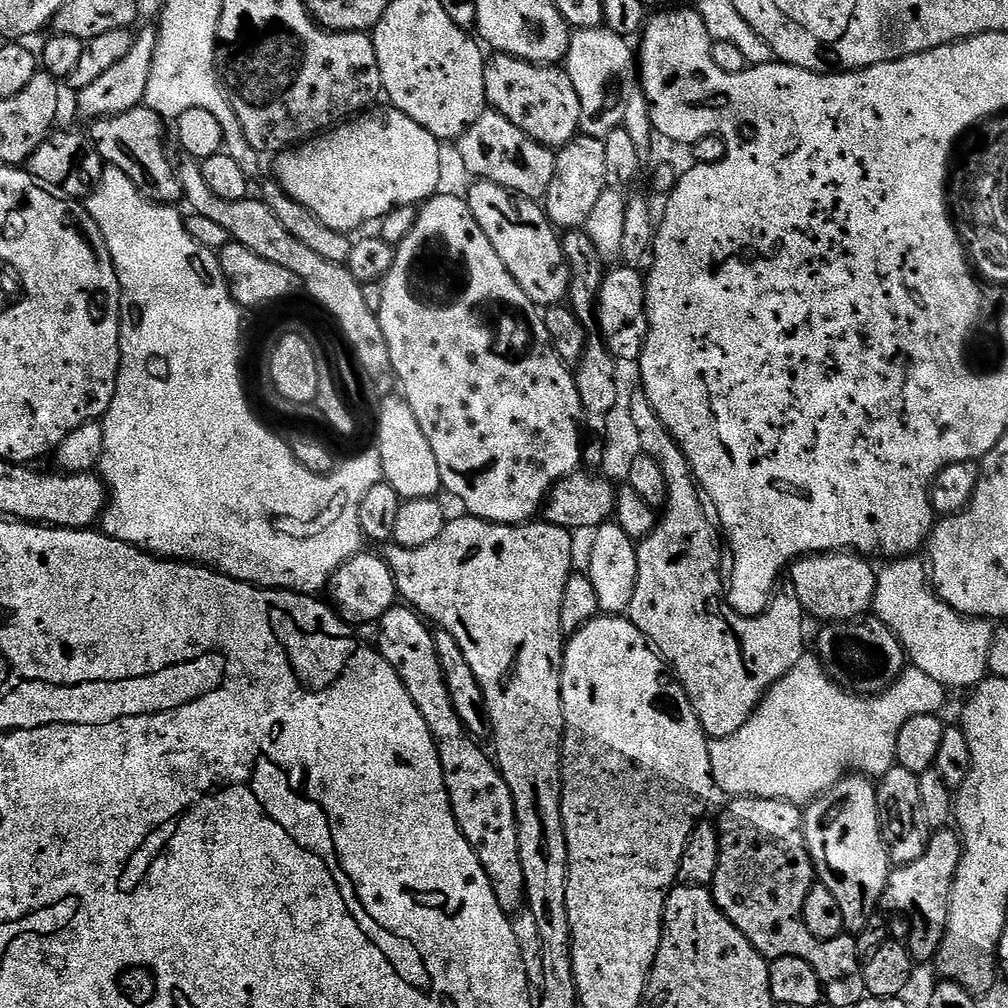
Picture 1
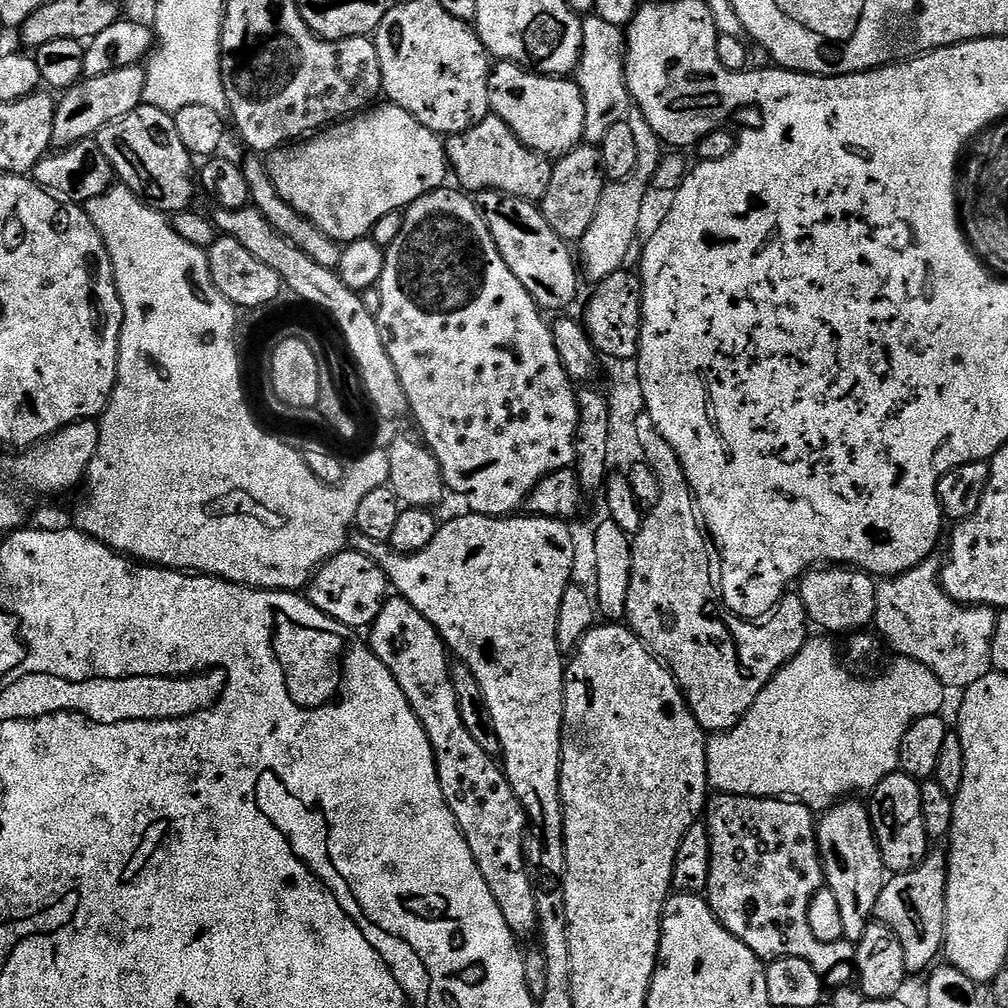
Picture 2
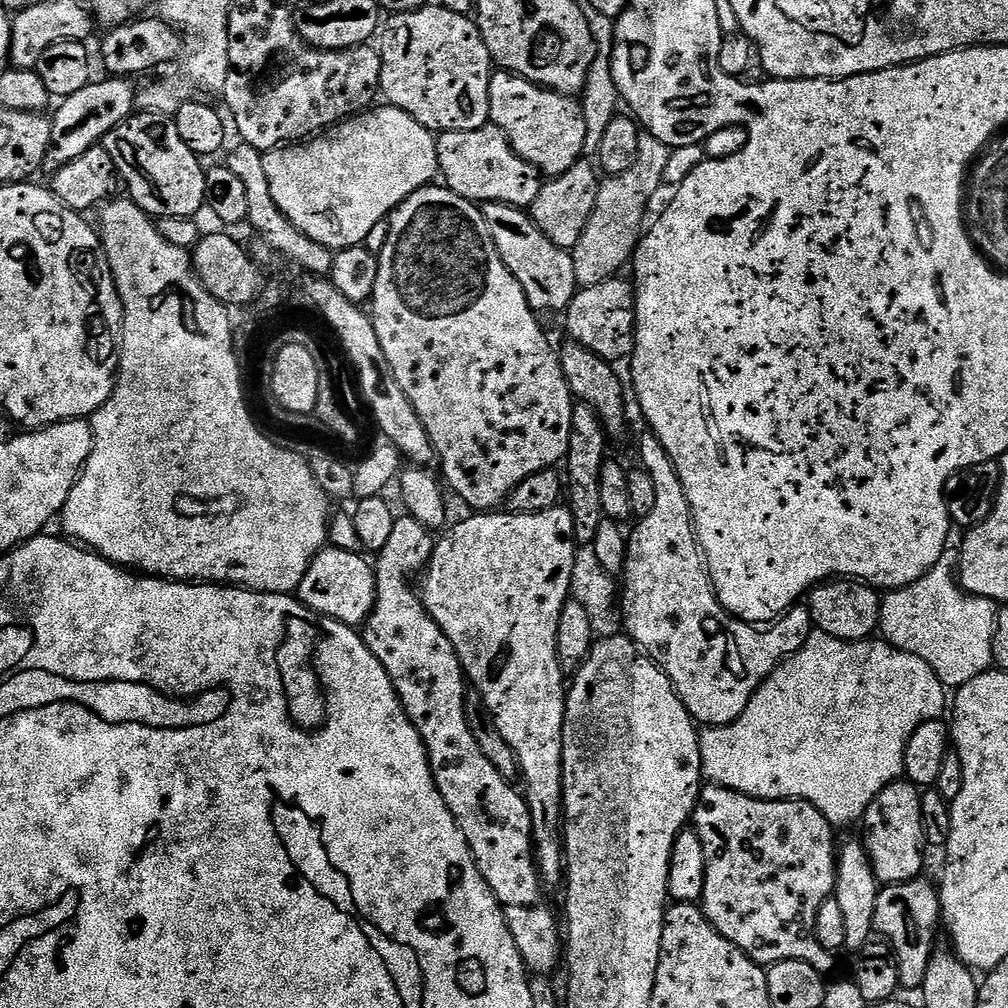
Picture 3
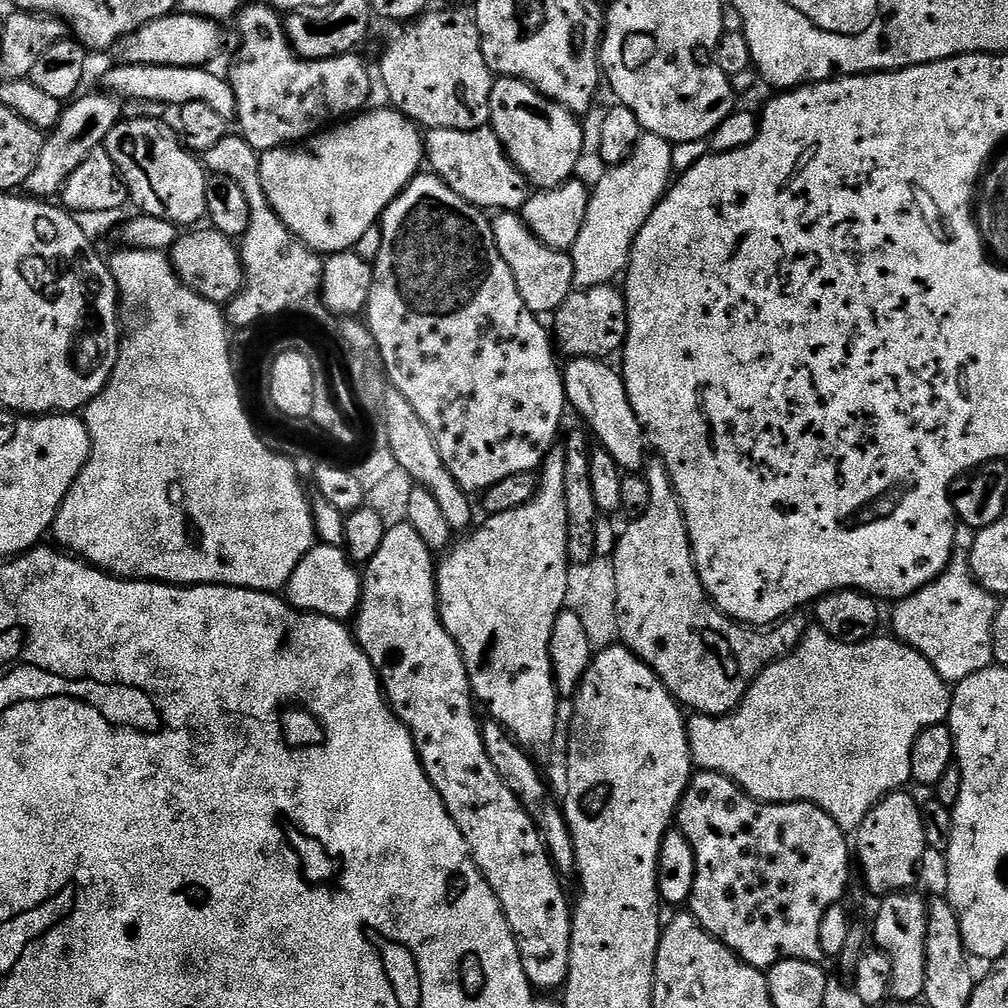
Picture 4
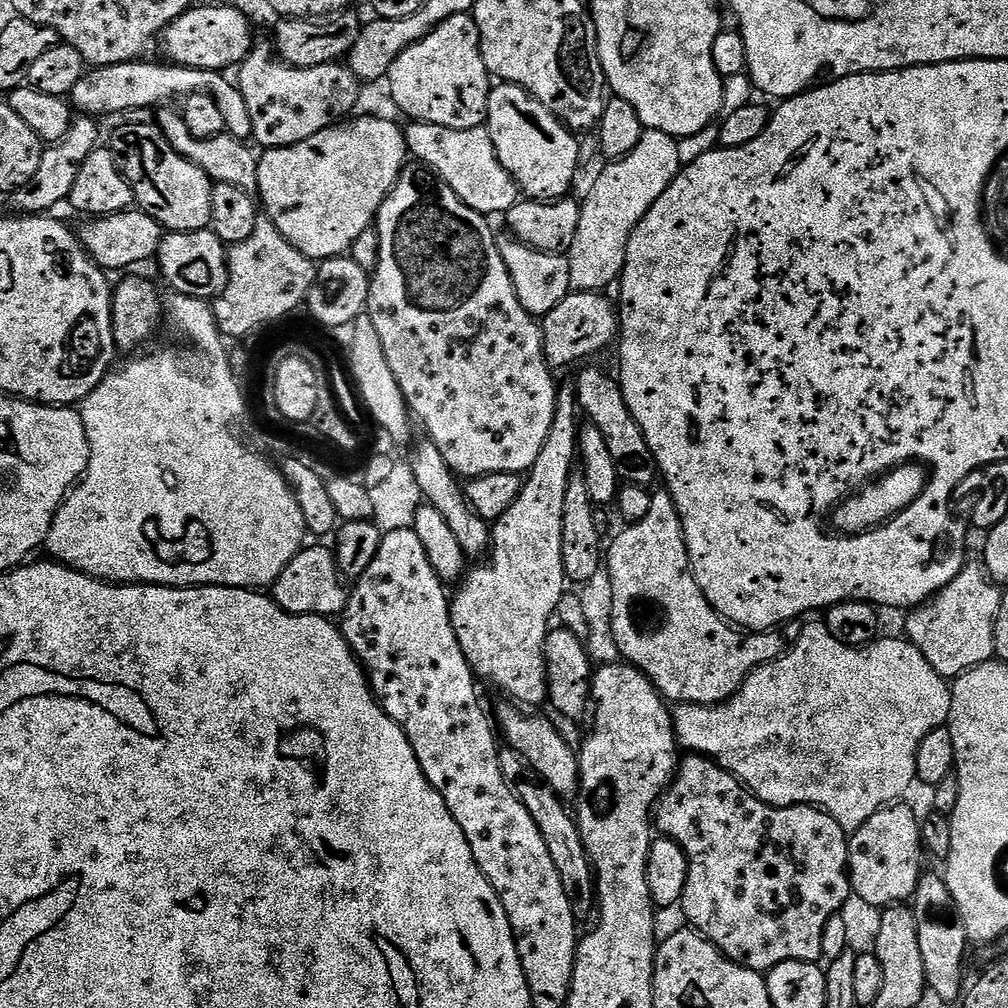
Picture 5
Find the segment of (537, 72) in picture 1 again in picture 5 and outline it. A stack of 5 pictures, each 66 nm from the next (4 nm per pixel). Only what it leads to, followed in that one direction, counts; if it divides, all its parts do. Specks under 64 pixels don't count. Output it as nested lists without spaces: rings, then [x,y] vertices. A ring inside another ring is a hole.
[[[497,83],[488,99],[486,127],[502,166],[529,200],[555,202],[565,199],[580,168],[580,144],[549,108],[524,88]]]

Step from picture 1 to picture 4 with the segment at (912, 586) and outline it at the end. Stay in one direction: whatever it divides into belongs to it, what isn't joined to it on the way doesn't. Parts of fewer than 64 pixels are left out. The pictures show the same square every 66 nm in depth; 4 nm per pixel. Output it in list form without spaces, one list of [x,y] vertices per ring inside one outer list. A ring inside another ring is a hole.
[[[957,543],[952,560],[937,580],[932,580],[926,587],[919,588],[914,594],[910,594],[905,600],[895,601],[892,612],[892,628],[895,639],[910,645],[918,654],[922,654],[932,663],[934,670],[944,680],[959,682],[970,678],[970,674],[978,674],[978,670],[986,670],[993,667],[992,658],[992,631],[994,630],[994,618],[998,600],[991,592],[976,581],[976,575],[972,572],[972,554],[967,543]]]

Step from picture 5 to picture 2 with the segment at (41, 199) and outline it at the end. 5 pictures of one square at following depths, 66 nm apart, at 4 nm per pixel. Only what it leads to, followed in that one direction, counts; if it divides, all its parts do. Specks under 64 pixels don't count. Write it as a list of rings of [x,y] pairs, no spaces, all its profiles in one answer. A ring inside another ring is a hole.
[[[140,66],[110,70],[110,74],[81,80],[59,97],[54,114],[53,145],[62,149],[95,138],[107,124],[121,120],[126,114],[130,114],[130,110],[144,103],[145,86],[146,74]]]

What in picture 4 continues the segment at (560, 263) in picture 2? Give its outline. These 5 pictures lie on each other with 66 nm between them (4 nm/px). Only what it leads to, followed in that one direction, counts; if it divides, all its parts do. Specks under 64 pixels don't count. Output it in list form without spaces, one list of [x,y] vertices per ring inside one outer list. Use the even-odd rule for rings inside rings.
[[[500,212],[493,215],[491,221],[498,254],[502,254],[506,266],[510,266],[510,274],[514,274],[518,294],[522,294],[522,302],[526,302],[528,309],[534,313],[555,313],[574,291],[574,266],[571,255],[543,244],[517,213]]]

